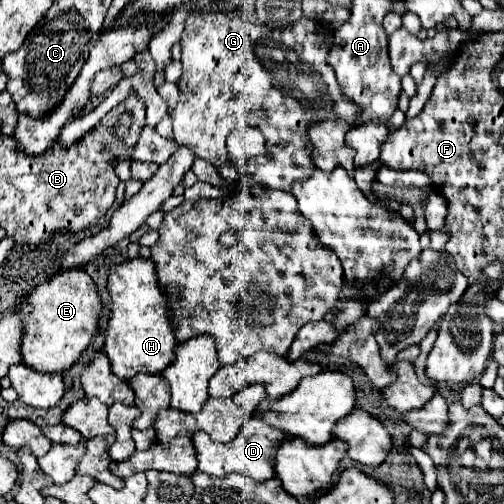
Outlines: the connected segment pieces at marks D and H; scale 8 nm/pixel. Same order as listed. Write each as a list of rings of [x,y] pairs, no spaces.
[[[260,416],[250,418],[248,424],[242,426],[240,434],[232,442],[226,442],[226,444],[212,442],[208,438],[208,434],[204,434],[204,432],[192,434],[192,442],[194,442],[194,448],[196,448],[196,456],[198,456],[198,470],[202,470],[210,476],[226,476],[226,474],[232,474],[232,472],[242,472],[242,474],[248,474],[254,480],[272,478],[272,468],[274,468],[274,458],[276,458],[274,454],[276,454],[280,442],[284,438],[286,436],[280,430],[268,426],[264,422],[264,418],[260,418]]]
[[[134,258],[114,266],[108,274],[108,292],[112,298],[112,308],[102,350],[110,360],[112,374],[116,374],[122,380],[130,380],[140,372],[162,372],[168,364],[174,362],[176,336],[174,326],[168,318],[166,296],[158,286],[152,260]]]

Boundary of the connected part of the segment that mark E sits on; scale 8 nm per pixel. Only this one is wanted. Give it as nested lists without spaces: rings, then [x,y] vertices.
[[[62,270],[46,282],[28,290],[20,300],[22,310],[22,344],[20,354],[24,364],[36,372],[64,372],[88,348],[96,334],[100,316],[100,296],[92,278],[84,270]]]

